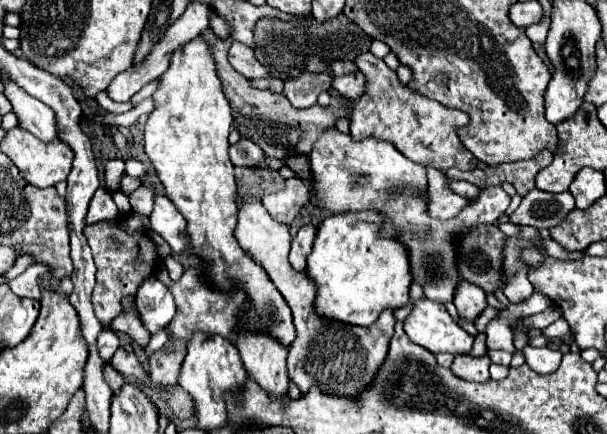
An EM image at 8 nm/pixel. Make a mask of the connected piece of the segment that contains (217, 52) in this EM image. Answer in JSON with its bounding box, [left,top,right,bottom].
[200,27,348,159]

